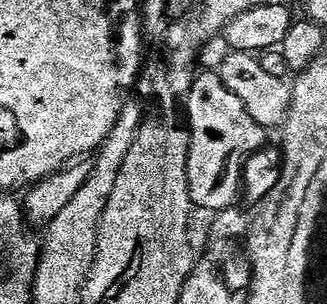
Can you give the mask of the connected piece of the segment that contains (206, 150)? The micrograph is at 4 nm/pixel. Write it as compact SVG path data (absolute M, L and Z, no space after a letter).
M216 73L197 74L187 93L186 102L186 126L190 135L188 188L193 204L209 213L235 208L242 195L244 163L265 146L265 128L260 127L250 113L246 113L246 105L242 105L242 101L238 101L238 97L226 89Z

